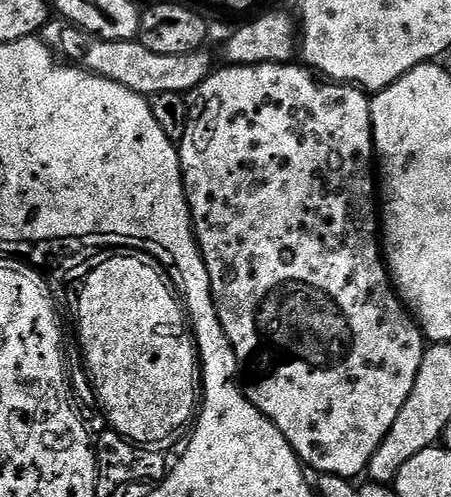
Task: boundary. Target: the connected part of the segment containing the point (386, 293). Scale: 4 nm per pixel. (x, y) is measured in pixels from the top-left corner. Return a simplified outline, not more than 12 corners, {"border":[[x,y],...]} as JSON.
{"border":[[224,65],[178,145],[243,393],[363,476],[426,350],[372,105]]}

